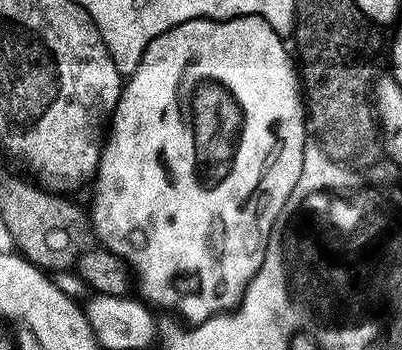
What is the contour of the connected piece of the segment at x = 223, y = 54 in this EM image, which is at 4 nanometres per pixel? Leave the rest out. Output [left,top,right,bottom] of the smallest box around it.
[90,16,306,326]

